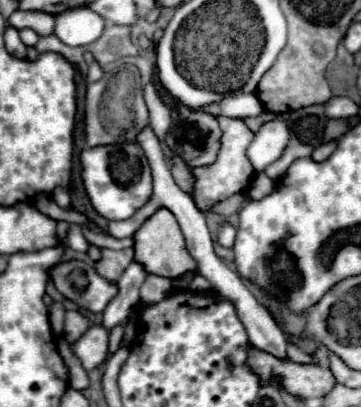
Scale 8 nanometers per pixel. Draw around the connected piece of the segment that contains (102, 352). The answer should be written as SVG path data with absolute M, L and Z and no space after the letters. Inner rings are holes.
M91 326L73 344L73 352L79 356L85 370L99 368L109 356L109 330L103 326Z

